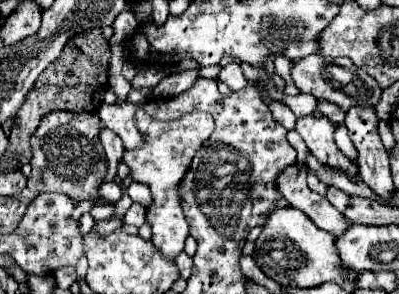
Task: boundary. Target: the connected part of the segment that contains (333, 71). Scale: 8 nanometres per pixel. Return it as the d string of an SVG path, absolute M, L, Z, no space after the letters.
M309 55L291 67L293 81L301 93L311 93L317 99L329 101L343 111L349 111L355 105L365 105L365 107L377 107L381 99L381 87L373 77L369 77L363 69L357 69L349 59L339 57L321 57L321 55Z

